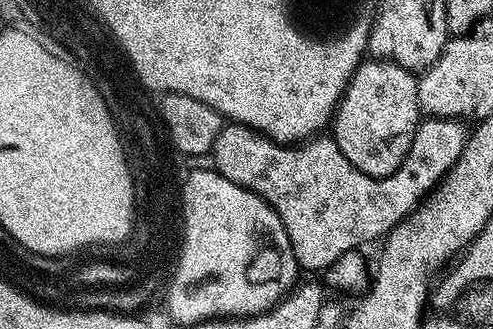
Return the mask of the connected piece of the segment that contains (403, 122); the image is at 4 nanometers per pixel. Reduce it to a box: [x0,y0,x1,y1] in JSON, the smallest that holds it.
[334,60,422,178]

